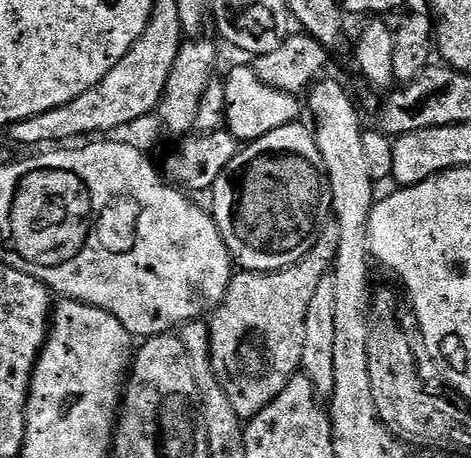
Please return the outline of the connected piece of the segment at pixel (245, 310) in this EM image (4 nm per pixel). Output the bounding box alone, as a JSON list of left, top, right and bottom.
[208,220,340,420]

